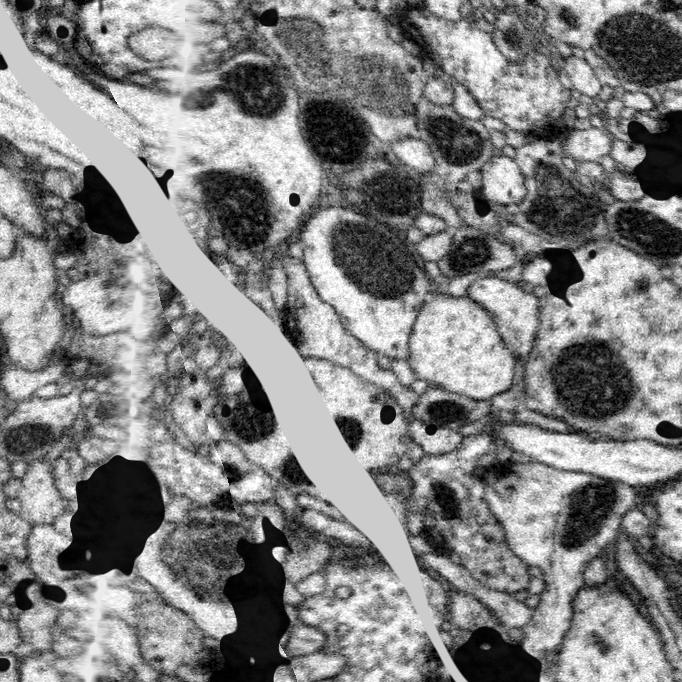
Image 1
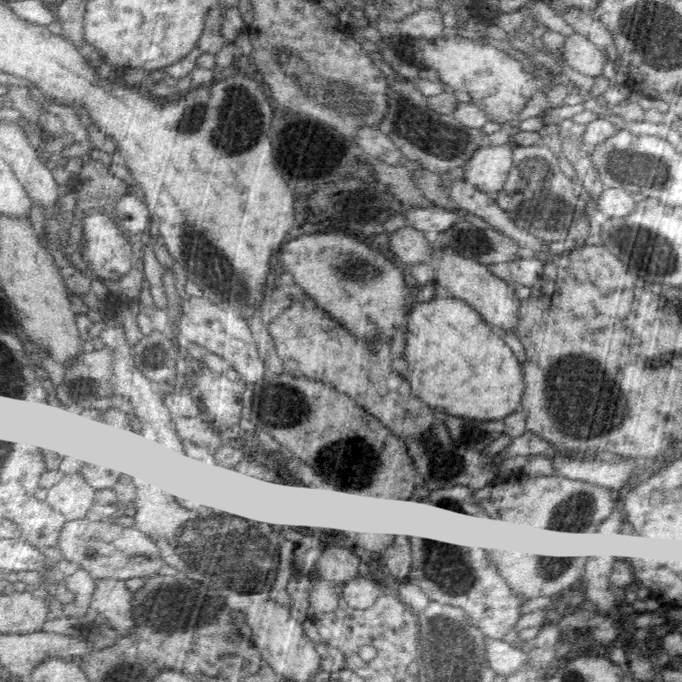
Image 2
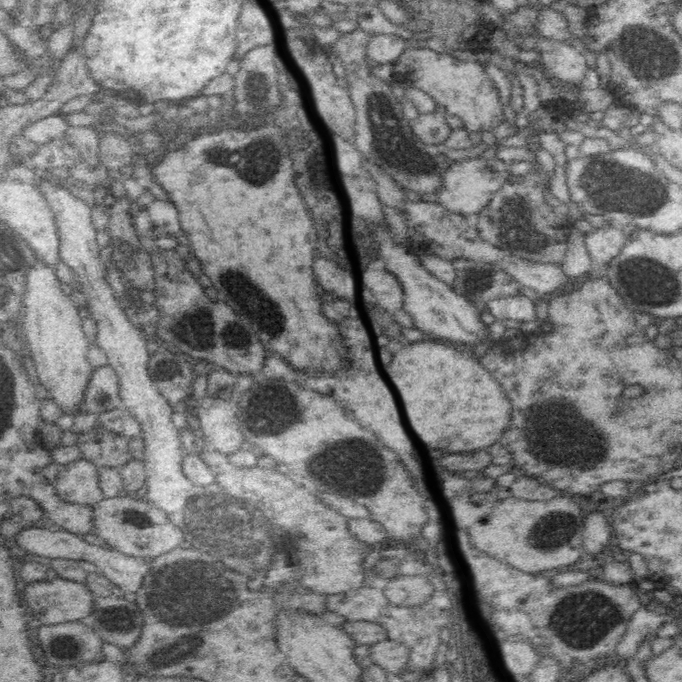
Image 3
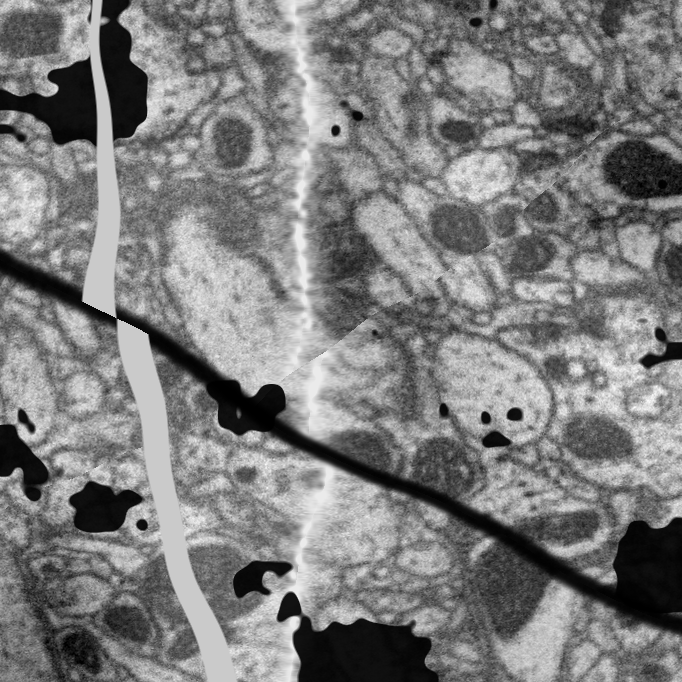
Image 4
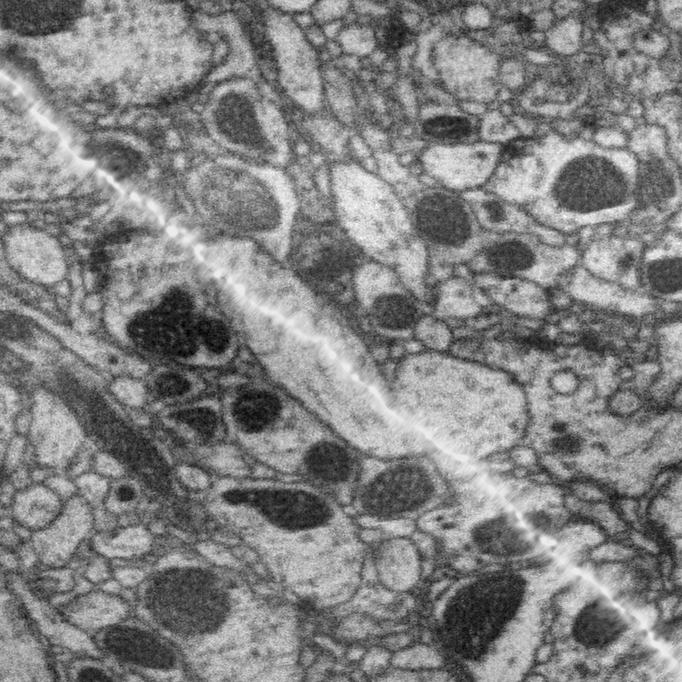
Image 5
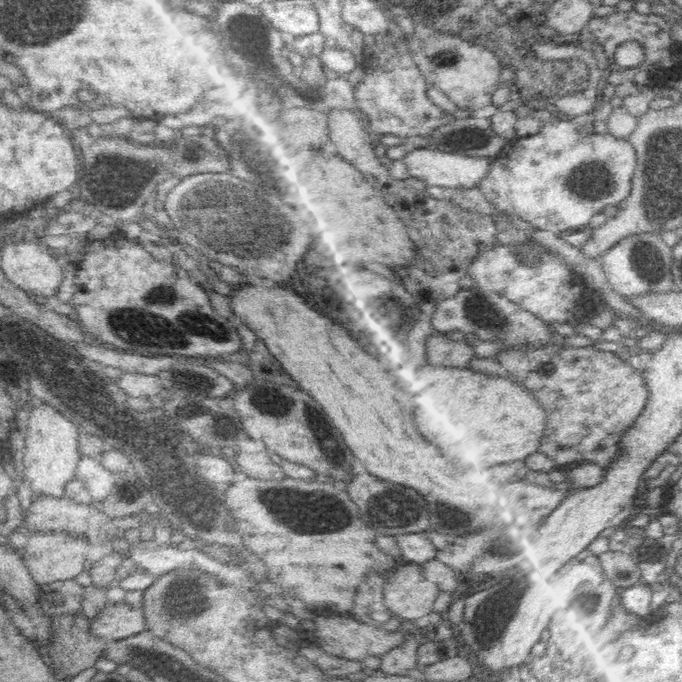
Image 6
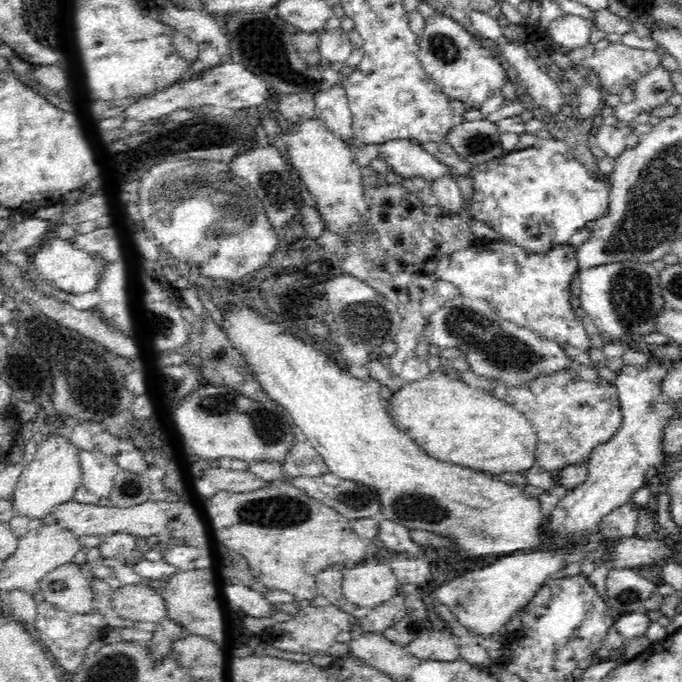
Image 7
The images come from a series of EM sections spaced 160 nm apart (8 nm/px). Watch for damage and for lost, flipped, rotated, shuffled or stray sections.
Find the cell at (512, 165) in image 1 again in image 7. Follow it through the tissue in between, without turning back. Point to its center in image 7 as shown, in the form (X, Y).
(408, 160)

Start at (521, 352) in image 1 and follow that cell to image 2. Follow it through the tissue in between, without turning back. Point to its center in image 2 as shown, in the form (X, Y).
(465, 279)

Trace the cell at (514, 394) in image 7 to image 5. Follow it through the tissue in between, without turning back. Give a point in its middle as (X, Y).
(577, 436)

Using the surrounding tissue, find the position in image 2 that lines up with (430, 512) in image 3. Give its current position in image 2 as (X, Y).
(403, 541)

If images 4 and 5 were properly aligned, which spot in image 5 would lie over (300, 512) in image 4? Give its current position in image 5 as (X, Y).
(269, 533)

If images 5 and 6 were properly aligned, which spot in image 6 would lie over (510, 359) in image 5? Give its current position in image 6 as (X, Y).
(520, 360)

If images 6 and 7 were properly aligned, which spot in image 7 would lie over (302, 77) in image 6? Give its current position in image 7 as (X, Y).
(307, 69)

